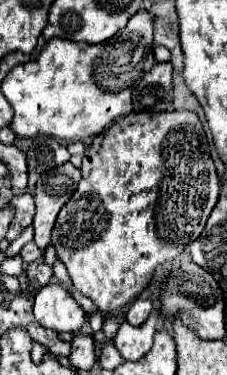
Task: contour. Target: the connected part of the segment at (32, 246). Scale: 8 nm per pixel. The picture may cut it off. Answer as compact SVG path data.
M32 241L32 243L26 243L26 245L22 247L20 255L22 255L24 263L32 263L32 261L36 261L38 257L42 257L42 255L44 255L44 251L42 251L42 249L38 249L38 247L36 247L36 243Z

